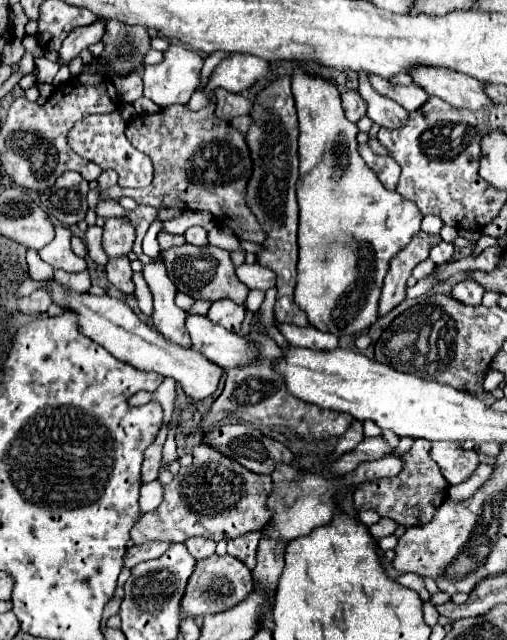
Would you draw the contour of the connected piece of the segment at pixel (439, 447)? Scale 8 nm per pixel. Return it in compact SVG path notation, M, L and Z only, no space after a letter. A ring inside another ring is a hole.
M433 442L429 454L439 464L441 474L451 486L467 480L479 464L477 452L463 450L457 442Z

